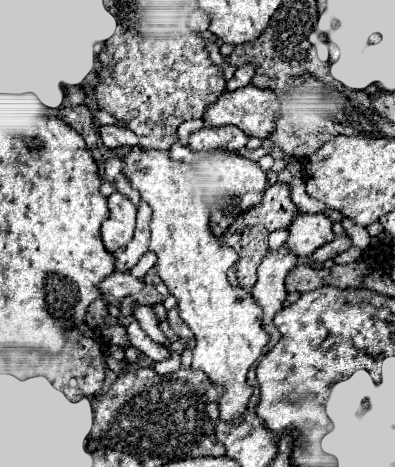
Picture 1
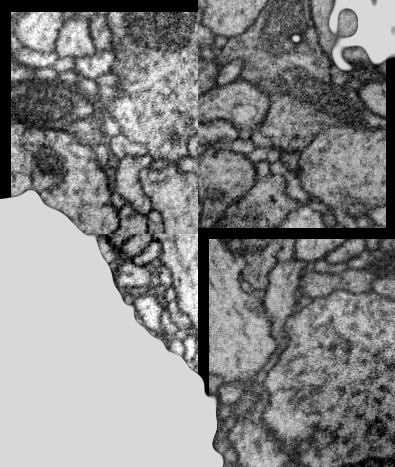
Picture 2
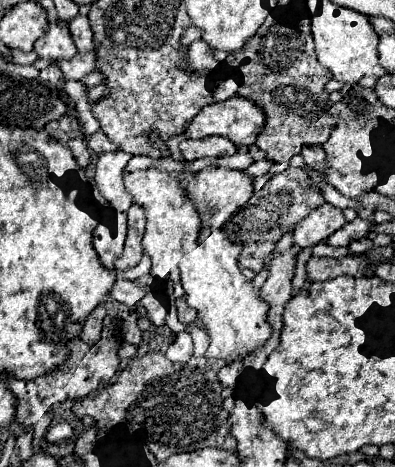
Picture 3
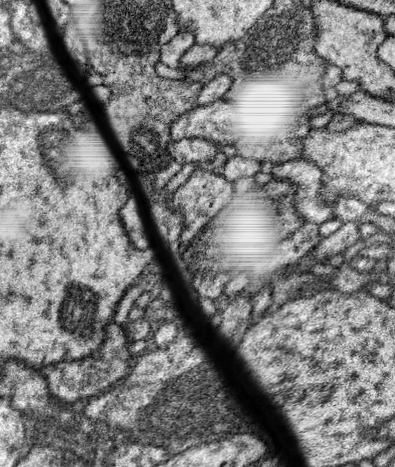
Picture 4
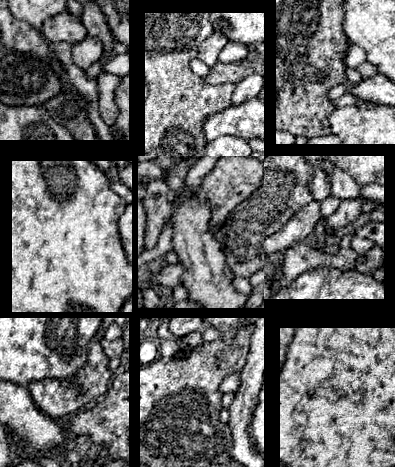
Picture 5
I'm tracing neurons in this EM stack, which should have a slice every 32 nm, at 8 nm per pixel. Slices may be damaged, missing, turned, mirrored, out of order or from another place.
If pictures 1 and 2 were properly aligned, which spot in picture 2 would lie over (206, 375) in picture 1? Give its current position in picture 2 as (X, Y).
(217, 380)

